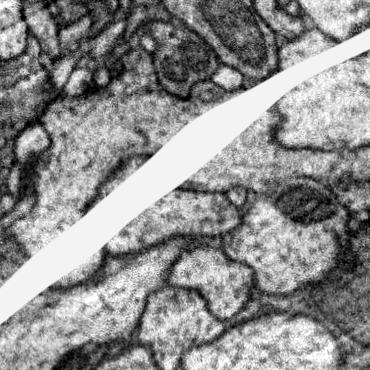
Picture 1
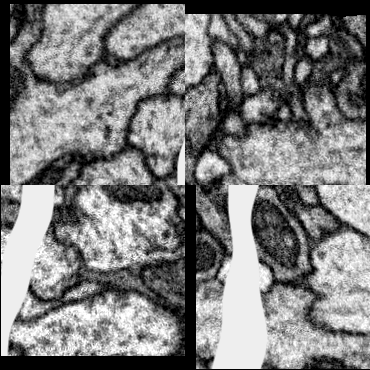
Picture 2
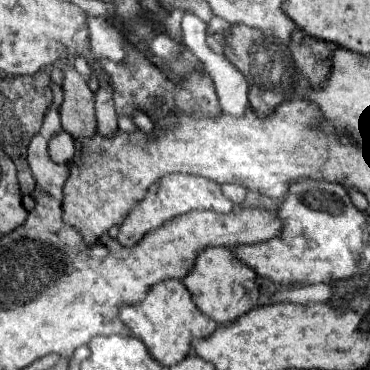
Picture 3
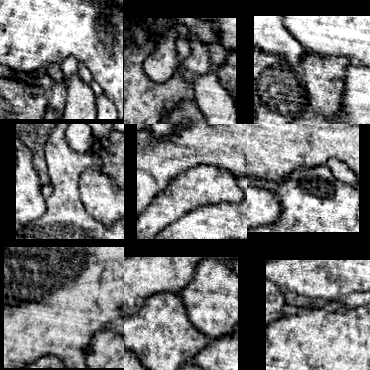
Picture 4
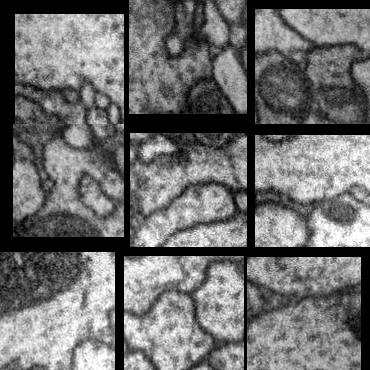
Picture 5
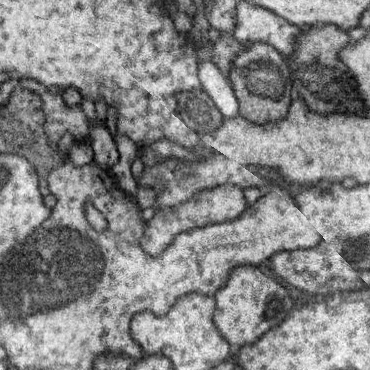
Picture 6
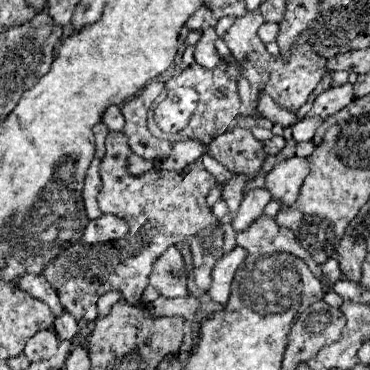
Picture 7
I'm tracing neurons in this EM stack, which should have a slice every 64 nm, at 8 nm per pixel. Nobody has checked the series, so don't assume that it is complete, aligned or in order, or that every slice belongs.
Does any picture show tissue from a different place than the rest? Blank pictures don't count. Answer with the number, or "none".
7

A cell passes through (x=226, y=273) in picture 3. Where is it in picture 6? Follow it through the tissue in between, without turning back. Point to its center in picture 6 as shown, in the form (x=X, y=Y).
(x=252, y=303)

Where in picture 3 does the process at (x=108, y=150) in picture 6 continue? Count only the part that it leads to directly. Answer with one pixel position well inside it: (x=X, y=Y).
(x=78, y=114)

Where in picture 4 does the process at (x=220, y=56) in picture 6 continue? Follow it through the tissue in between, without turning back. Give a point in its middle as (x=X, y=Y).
(x=218, y=54)

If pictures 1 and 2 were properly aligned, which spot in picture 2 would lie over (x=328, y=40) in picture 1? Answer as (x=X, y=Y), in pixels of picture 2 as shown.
(x=353, y=232)

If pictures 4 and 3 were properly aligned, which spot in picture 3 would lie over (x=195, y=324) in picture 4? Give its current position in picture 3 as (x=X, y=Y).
(x=204, y=314)

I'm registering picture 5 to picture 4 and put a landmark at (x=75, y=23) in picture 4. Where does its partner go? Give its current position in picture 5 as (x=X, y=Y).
(x=90, y=41)

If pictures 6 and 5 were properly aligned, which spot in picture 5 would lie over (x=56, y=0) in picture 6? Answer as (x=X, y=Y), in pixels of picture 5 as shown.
(x=84, y=23)

